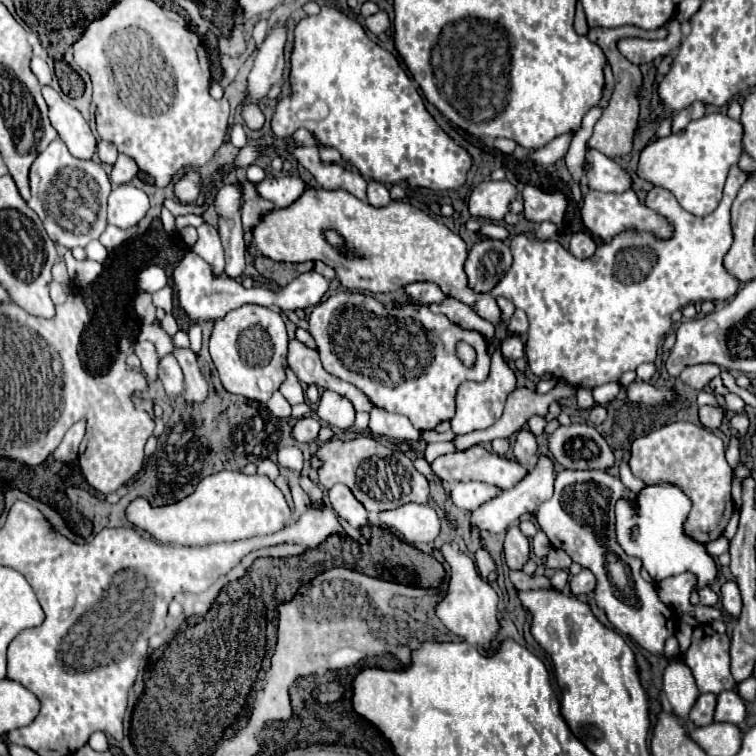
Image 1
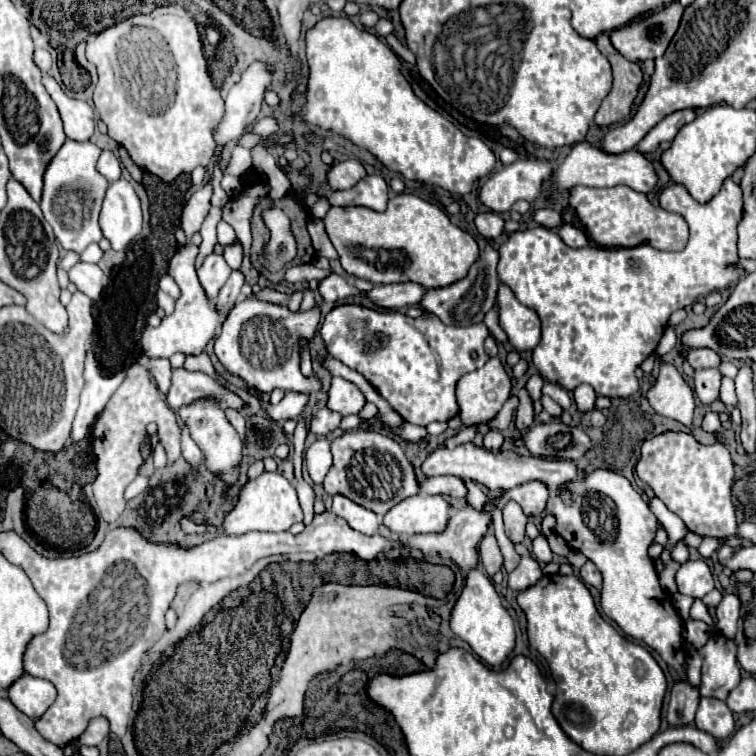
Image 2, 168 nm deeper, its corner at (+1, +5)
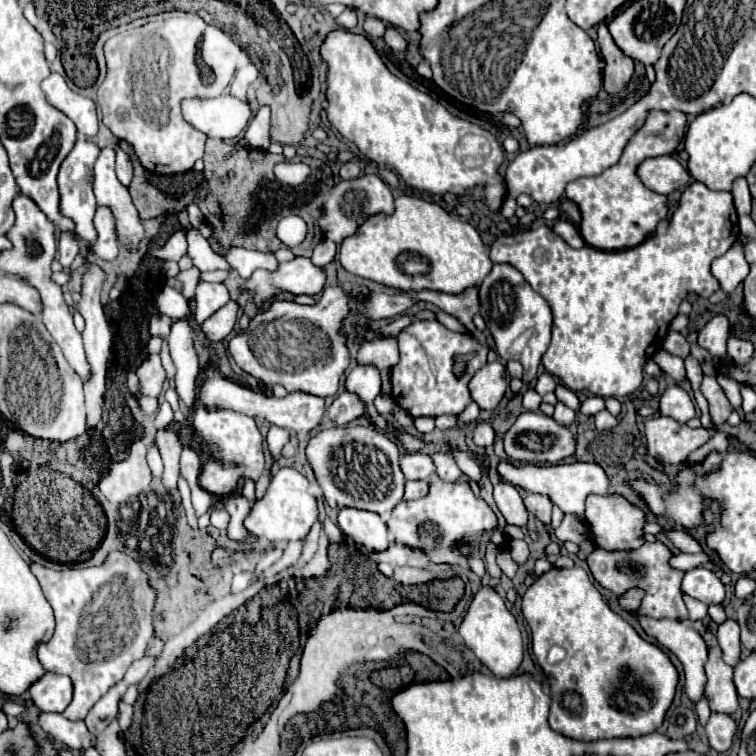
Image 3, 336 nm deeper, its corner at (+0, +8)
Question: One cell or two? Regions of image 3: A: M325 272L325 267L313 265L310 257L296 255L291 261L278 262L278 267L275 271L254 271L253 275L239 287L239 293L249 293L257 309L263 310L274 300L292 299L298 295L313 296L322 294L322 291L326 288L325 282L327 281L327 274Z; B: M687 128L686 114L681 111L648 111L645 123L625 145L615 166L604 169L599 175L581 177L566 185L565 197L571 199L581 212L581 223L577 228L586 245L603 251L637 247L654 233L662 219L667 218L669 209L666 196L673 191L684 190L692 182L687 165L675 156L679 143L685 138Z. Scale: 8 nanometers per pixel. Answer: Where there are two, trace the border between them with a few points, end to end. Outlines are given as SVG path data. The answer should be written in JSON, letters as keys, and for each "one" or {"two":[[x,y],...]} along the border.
{"A":"one","B":{"two":[[674,155],[664,154],[647,158],[636,171],[639,179],[647,187],[666,195]]}}

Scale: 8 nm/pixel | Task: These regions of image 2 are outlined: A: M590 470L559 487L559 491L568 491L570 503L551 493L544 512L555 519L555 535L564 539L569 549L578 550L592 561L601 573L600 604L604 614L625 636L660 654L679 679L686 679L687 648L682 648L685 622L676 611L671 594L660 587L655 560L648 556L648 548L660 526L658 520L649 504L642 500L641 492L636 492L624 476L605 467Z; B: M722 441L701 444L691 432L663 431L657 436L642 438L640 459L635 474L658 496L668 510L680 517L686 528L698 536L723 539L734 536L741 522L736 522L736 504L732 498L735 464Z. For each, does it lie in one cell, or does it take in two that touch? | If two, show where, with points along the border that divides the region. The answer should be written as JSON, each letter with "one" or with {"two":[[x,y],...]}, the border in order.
{"A":"one","B":"one"}

